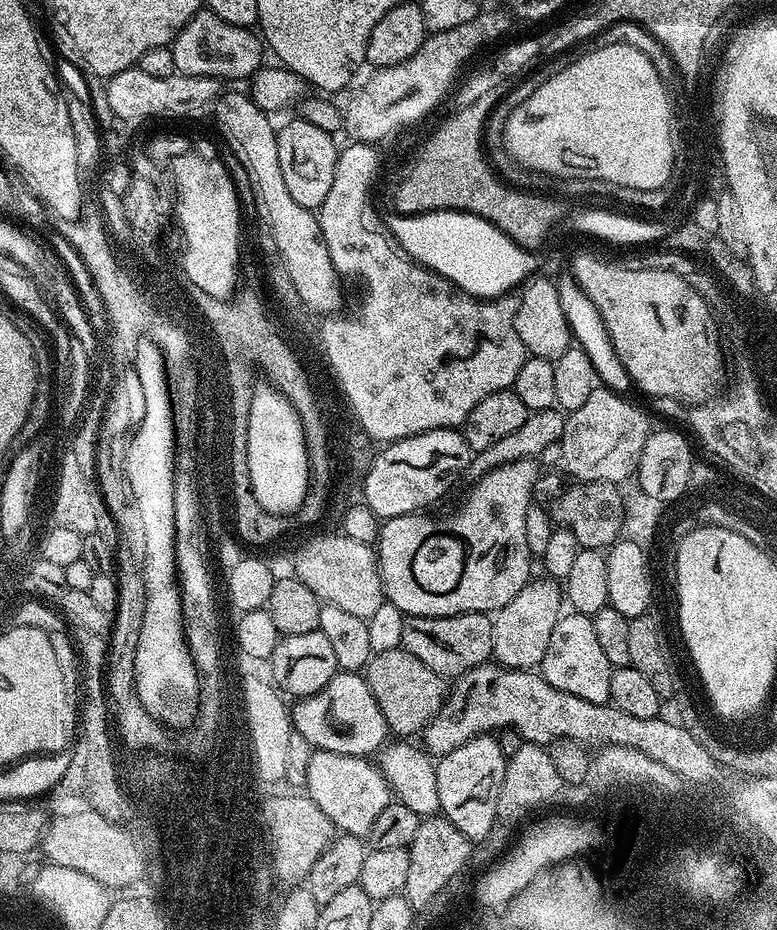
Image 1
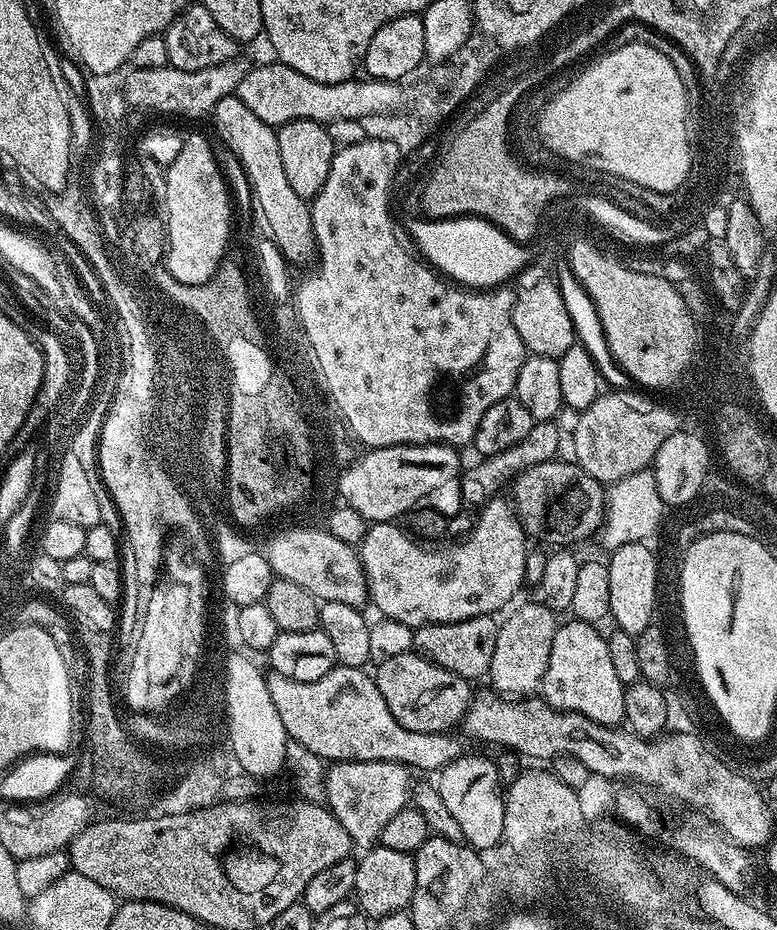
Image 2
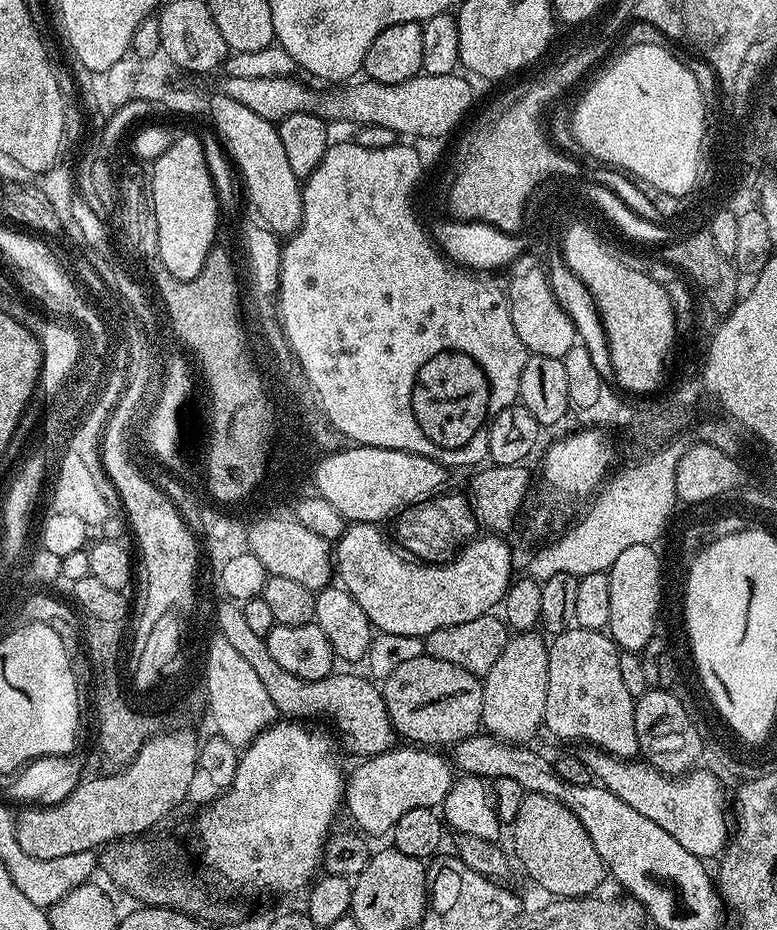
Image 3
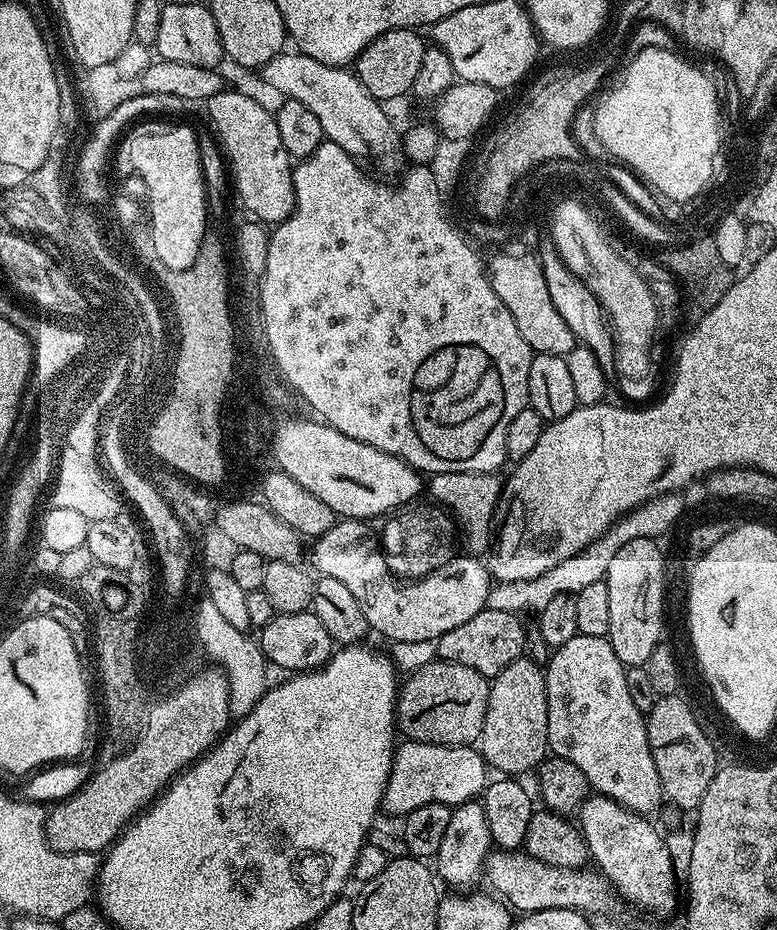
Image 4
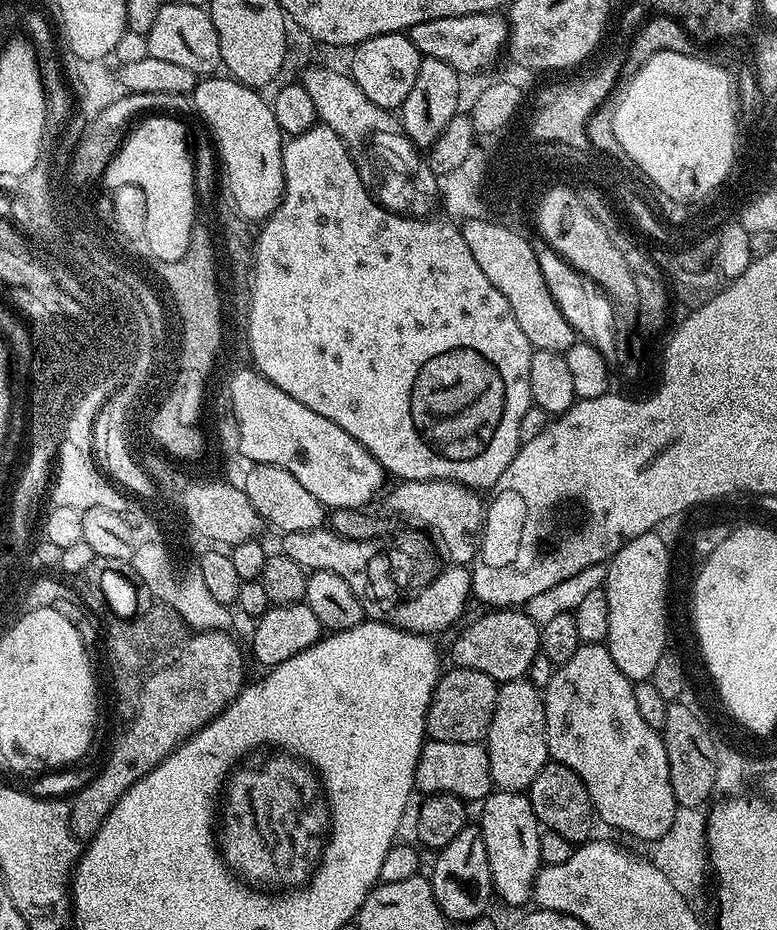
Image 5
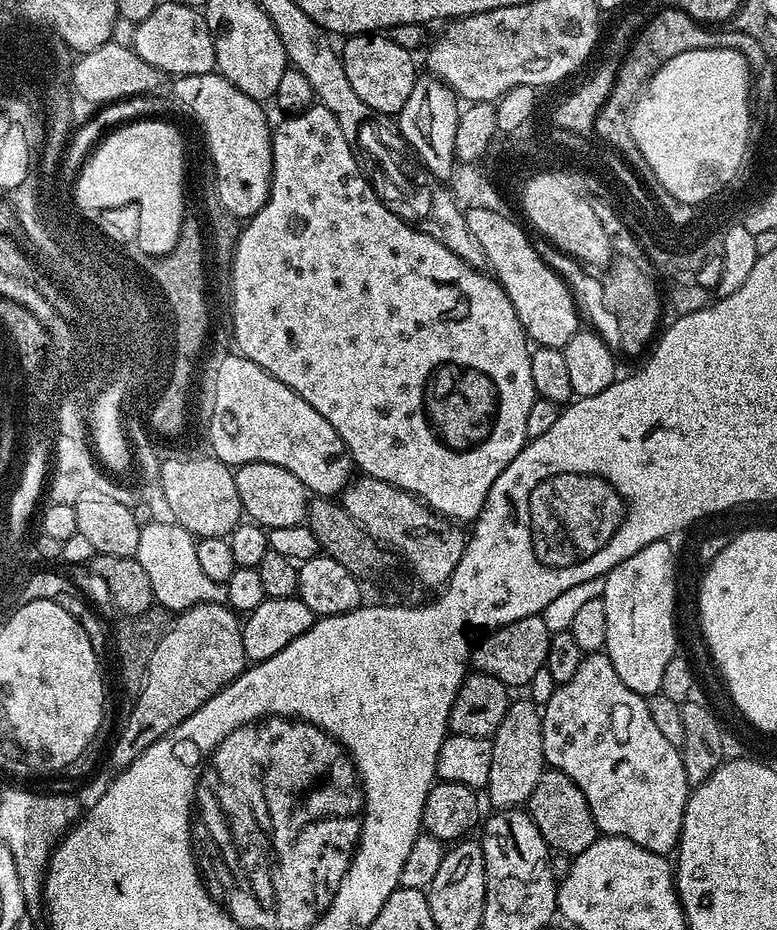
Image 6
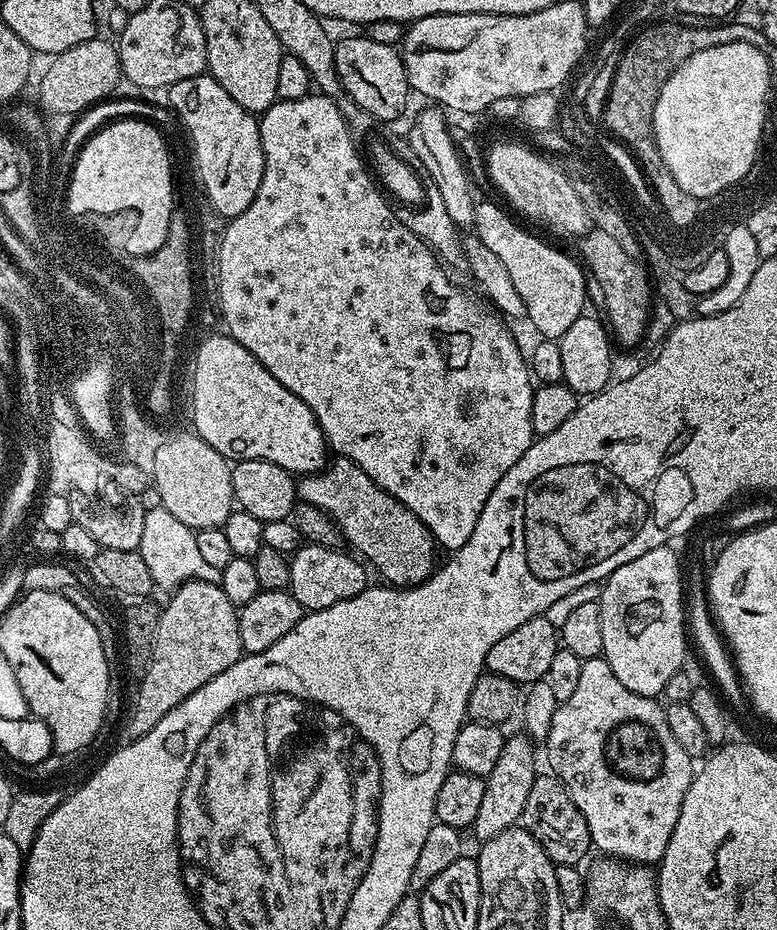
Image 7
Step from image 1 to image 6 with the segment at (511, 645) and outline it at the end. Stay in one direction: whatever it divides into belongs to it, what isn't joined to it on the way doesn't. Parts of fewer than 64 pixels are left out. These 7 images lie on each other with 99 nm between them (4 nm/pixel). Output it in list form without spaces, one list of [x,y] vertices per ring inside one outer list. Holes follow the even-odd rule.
[[[528,698],[513,699],[506,710],[506,718],[502,718],[498,730],[490,737],[492,757],[486,795],[493,804],[493,809],[520,808],[527,805],[530,794],[534,794],[534,786],[538,786],[538,778],[542,778],[546,770],[542,750],[543,733],[541,709]]]

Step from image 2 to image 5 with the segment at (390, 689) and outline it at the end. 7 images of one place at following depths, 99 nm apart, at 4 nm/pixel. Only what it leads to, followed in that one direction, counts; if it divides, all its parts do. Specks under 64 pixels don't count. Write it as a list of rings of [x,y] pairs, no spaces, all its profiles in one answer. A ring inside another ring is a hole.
[[[455,666],[449,667],[441,675],[436,689],[432,695],[432,701],[428,707],[426,717],[426,732],[431,739],[438,742],[470,742],[471,744],[481,743],[488,735],[488,727],[492,721],[492,715],[496,709],[497,681],[491,680],[486,674],[478,674],[478,670],[466,670]]]

